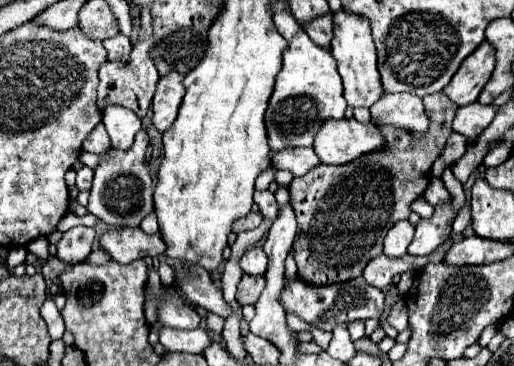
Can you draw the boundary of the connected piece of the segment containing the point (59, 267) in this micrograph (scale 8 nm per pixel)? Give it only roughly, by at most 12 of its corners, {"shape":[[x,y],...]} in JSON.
{"shape":[[49,256],[43,262],[41,272],[47,280],[57,278],[59,272],[73,264]]}

